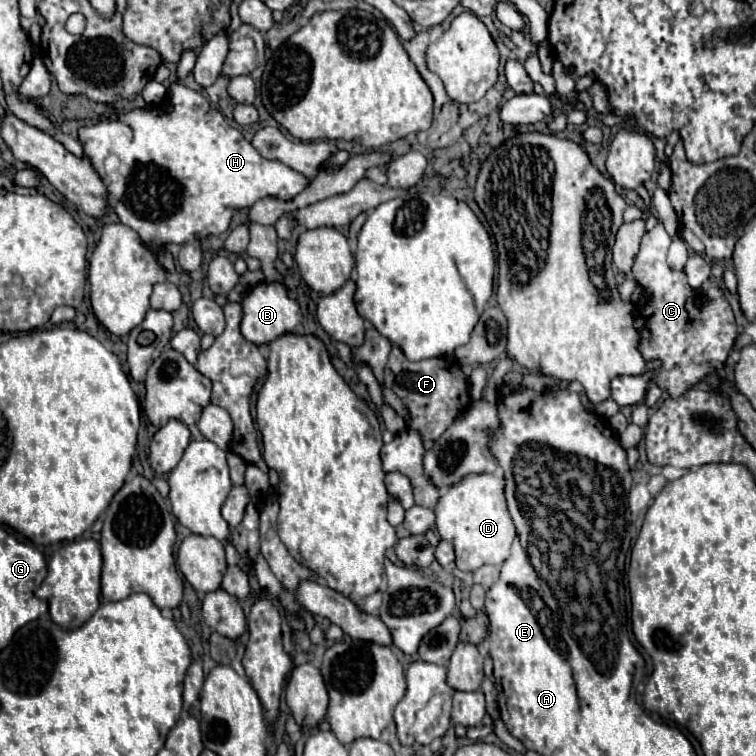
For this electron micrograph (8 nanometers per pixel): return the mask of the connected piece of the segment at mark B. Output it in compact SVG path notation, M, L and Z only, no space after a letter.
M268 281L258 283L256 287L248 289L248 293L242 297L240 305L242 305L240 331L254 345L266 345L272 339L276 339L278 335L282 335L286 331L294 331L302 319L300 305L294 299L290 299L290 295L282 283L268 283Z

